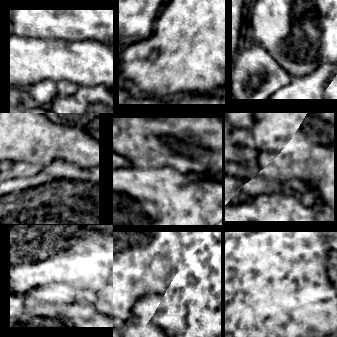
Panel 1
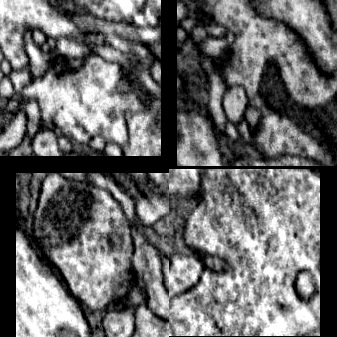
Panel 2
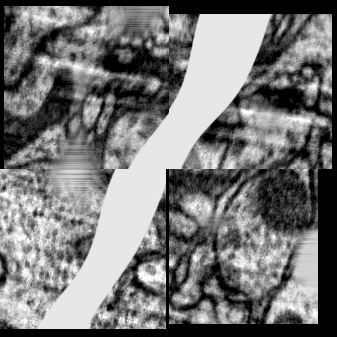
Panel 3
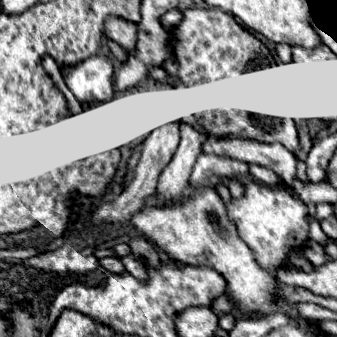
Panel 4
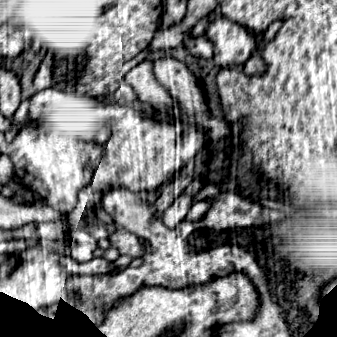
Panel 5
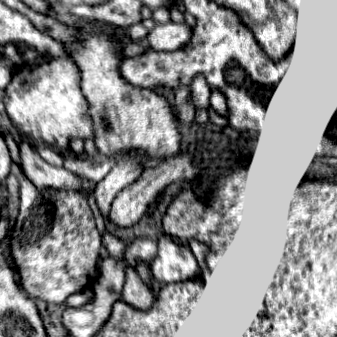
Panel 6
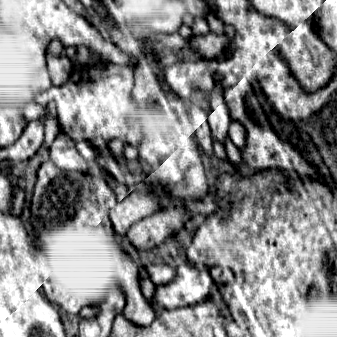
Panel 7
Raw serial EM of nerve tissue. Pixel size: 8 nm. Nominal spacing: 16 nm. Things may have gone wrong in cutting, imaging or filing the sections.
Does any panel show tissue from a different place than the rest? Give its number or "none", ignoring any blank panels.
1

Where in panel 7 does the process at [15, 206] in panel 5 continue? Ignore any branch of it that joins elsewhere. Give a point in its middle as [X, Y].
[28, 10]

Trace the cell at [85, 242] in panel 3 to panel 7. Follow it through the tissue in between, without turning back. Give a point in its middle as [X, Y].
[218, 274]

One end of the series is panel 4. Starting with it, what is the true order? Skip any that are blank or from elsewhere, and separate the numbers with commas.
4, 6, 5, 7, 3, 2

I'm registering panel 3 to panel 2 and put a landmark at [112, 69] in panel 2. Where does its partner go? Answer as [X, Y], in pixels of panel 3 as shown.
[243, 103]

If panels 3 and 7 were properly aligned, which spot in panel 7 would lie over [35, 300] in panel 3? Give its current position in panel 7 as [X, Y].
[275, 324]

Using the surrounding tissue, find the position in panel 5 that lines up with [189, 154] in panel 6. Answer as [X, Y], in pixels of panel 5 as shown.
[213, 146]

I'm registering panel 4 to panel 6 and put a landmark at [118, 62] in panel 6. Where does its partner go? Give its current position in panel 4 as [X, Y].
[230, 286]

